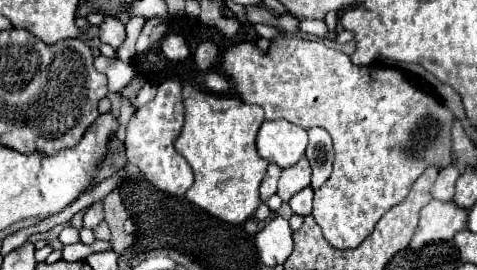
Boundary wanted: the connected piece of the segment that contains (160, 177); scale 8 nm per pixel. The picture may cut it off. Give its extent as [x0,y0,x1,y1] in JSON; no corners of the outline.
[125,77,193,196]

